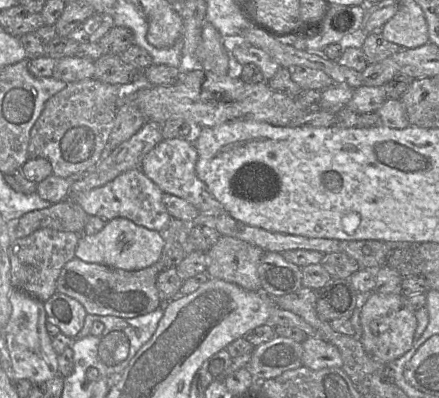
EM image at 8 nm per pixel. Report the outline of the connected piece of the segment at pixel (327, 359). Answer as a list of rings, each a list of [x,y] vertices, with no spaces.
[[[306,337],[301,343],[303,347],[302,365],[311,370],[327,367],[341,367],[341,354],[337,347],[319,337]]]

